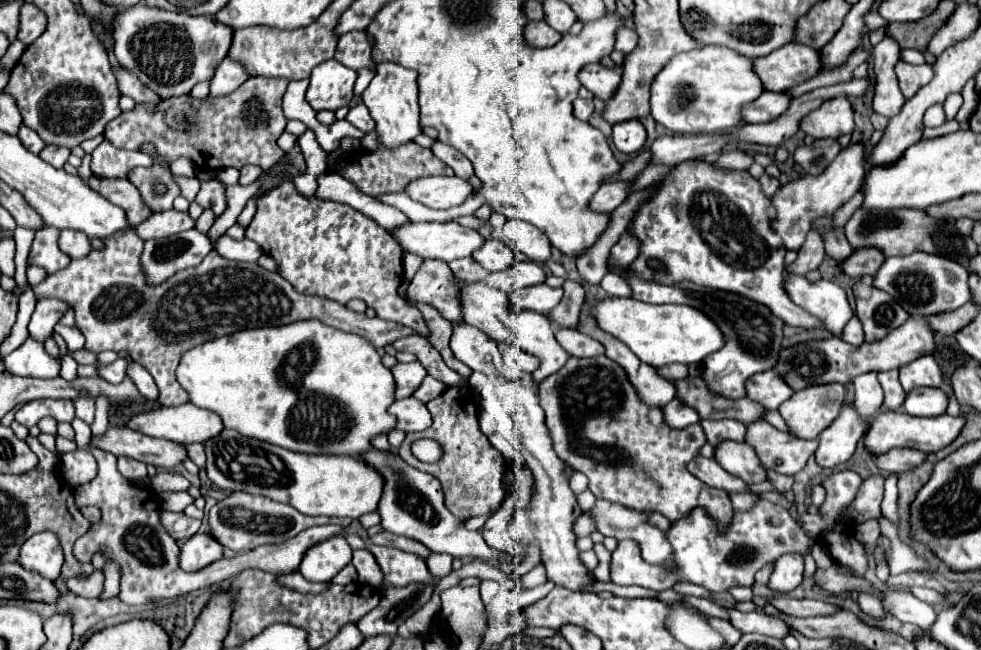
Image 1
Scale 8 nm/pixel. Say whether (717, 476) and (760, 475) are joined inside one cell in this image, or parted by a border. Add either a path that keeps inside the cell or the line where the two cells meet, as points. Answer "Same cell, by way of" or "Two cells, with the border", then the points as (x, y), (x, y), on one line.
Two cells, with the border (713, 458), (724, 470), (731, 472), (734, 476), (738, 476), (747, 485)

